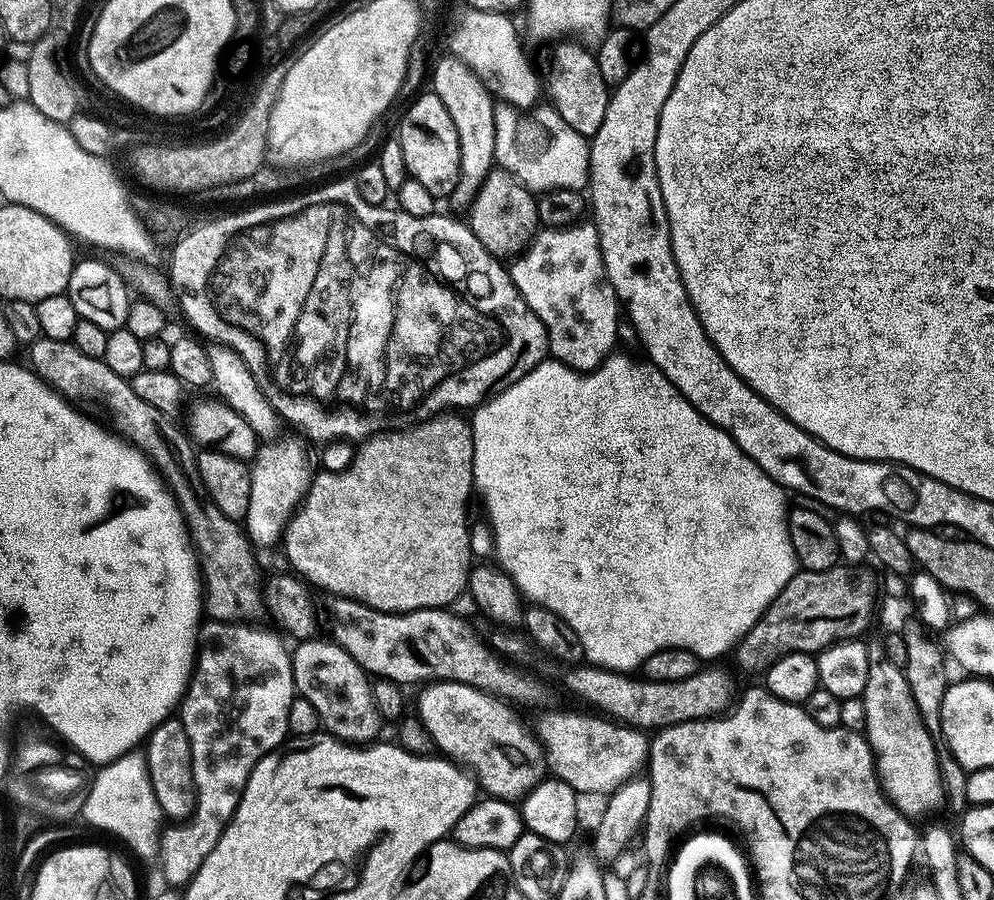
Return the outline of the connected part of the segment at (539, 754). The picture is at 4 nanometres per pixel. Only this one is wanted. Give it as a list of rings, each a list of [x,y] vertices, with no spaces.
[[[449,680],[432,682],[420,696],[420,721],[430,730],[437,749],[447,759],[470,770],[477,785],[489,797],[509,802],[523,801],[528,791],[546,776],[544,748],[533,729],[520,721],[511,703],[474,686]]]

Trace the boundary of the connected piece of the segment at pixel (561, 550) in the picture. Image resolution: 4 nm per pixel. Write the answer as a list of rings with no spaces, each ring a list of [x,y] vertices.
[[[618,356],[605,360],[593,372],[576,372],[570,366],[563,364],[561,360],[546,358],[543,363],[534,366],[534,370],[522,374],[522,378],[518,378],[518,382],[514,382],[510,387],[489,396],[483,404],[475,409],[474,415],[480,420],[486,419],[487,416],[496,416],[488,424],[488,444],[477,443],[476,457],[472,460],[472,483],[478,489],[478,496],[484,499],[484,508],[488,511],[489,522],[492,523],[492,540],[496,543],[495,563],[515,582],[516,589],[520,591],[520,595],[525,601],[531,602],[537,608],[545,608],[558,614],[558,618],[562,618],[562,622],[566,622],[570,626],[570,630],[574,630],[574,634],[578,634],[578,642],[582,642],[582,650],[586,654],[591,653],[592,648],[605,648],[608,652],[616,651],[616,656],[620,660],[636,660],[636,664],[642,666],[646,662],[646,658],[650,658],[650,654],[658,654],[658,650],[690,648],[695,656],[700,657],[701,661],[712,662],[715,661],[712,660],[715,656],[723,654],[724,648],[731,649],[744,639],[744,635],[756,625],[758,618],[764,616],[764,611],[772,605],[774,598],[778,598],[781,590],[788,585],[790,578],[796,576],[798,565],[794,546],[790,546],[790,530],[788,529],[789,493],[780,487],[779,482],[768,477],[728,437],[727,432],[722,431],[717,424],[710,423],[708,418],[703,416],[647,359],[635,360],[632,356]]]

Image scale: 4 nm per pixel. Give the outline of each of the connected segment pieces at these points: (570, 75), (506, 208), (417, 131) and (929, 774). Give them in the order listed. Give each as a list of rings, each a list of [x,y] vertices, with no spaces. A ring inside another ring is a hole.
[[[560,44],[552,52],[552,65],[546,76],[546,96],[552,99],[556,112],[560,115],[561,125],[574,129],[578,134],[591,138],[598,134],[598,126],[602,126],[602,118],[606,118],[606,106],[610,95],[610,85],[602,78],[602,70],[598,70],[598,62],[591,51],[587,52],[580,44]]]
[[[499,166],[493,167],[472,202],[472,233],[476,235],[478,242],[482,242],[482,246],[486,246],[491,256],[516,258],[532,243],[541,227],[536,202],[537,197],[514,174]]]
[[[426,90],[405,110],[404,117],[400,120],[398,139],[406,158],[409,177],[422,182],[422,186],[426,186],[432,196],[451,197],[460,177],[458,130],[447,113],[446,106],[432,90]]]
[[[883,658],[877,659],[870,670],[870,678],[866,678],[866,690],[862,697],[866,706],[866,722],[864,732],[868,745],[872,748],[872,754],[876,758],[876,775],[884,789],[885,796],[892,801],[892,805],[899,812],[909,818],[916,816],[928,816],[940,808],[940,803],[945,803],[944,784],[940,781],[940,767],[936,757],[934,742],[922,717],[918,706],[915,705],[914,695],[904,677],[904,669],[894,666],[894,662]]]

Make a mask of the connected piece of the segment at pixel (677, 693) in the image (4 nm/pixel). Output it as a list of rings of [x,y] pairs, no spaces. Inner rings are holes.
[[[576,666],[568,676],[569,688],[580,698],[594,704],[599,713],[627,727],[640,730],[659,730],[672,724],[681,724],[691,720],[706,720],[727,713],[733,707],[732,695],[736,684],[724,668],[716,666],[701,667],[690,678],[678,682],[658,682],[632,676],[623,676],[620,672],[607,672],[604,668],[584,668]]]

